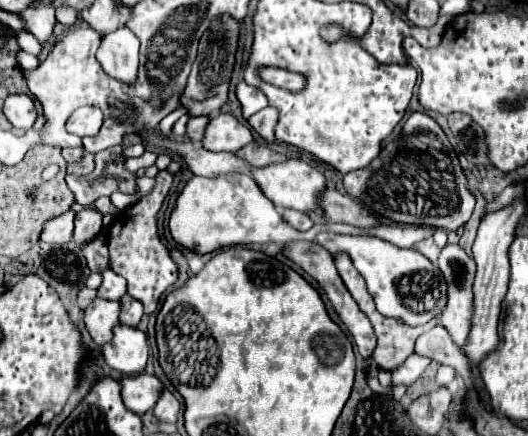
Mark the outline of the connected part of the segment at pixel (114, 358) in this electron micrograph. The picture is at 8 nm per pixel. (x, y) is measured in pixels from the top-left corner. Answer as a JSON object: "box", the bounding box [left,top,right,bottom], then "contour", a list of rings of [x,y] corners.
{"box":[103,324,149,374],"contour":[[[125,324],[117,326],[113,332],[113,340],[103,346],[105,362],[123,374],[141,374],[149,358],[145,332]]]}

